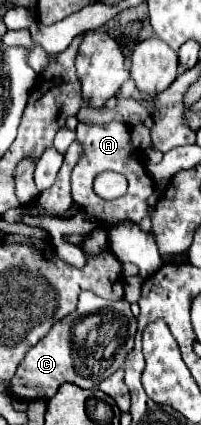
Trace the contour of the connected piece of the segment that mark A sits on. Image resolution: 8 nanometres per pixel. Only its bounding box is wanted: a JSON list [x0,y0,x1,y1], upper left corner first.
[72,121,154,227]

